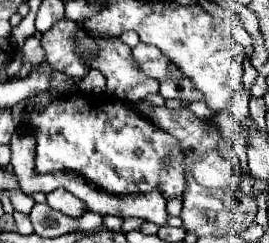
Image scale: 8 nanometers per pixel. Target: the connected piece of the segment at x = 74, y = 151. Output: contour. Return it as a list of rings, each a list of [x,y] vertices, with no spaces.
[[[72,92],[52,100],[46,108],[34,110],[28,114],[28,134],[36,138],[36,170],[40,174],[46,172],[76,172],[96,184],[106,194],[124,196],[124,194],[146,194],[154,188],[162,188],[166,198],[182,196],[184,192],[184,166],[178,140],[172,134],[162,132],[154,124],[150,124],[142,114],[126,104],[120,98],[90,96],[84,92]]]

